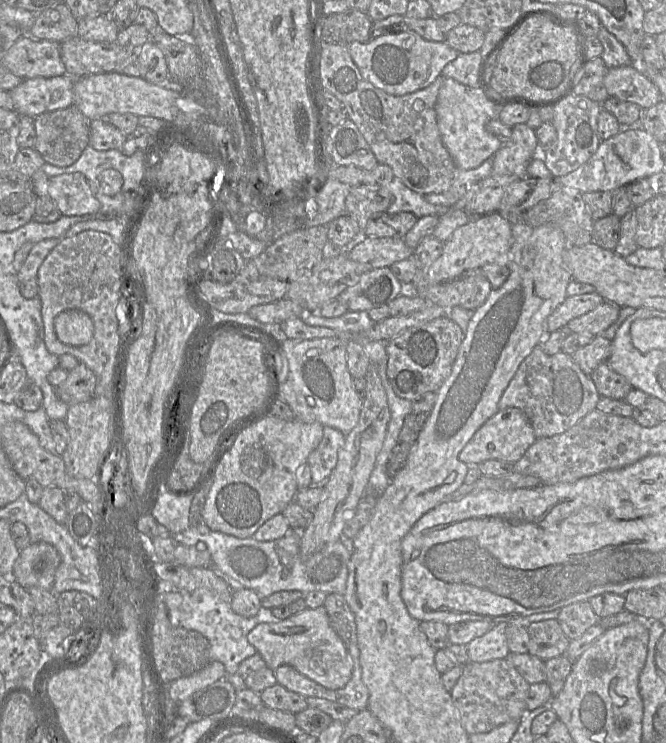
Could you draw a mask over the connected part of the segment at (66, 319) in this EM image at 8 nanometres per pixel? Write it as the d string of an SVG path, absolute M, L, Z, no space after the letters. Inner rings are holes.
M69 309L59 313L54 320L54 328L58 340L70 346L86 345L94 334L92 319L78 309Z

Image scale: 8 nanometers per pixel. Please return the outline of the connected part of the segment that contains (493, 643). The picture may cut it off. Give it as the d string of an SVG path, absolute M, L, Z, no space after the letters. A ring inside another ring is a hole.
M508 622L493 624L483 636L477 637L467 644L470 662L487 662L495 659L506 659L510 653L506 628Z

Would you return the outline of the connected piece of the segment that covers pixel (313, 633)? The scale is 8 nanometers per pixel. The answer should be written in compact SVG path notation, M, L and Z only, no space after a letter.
M323 605L315 609L306 608L283 620L259 623L248 633L247 639L273 671L281 665L293 666L303 675L333 690L343 688L351 679L352 659L330 625Z

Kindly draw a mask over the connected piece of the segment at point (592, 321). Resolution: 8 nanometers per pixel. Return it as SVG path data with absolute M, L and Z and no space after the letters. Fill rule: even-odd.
M604 301L592 311L571 320L565 329L571 333L599 335L616 322L620 309L617 304Z

